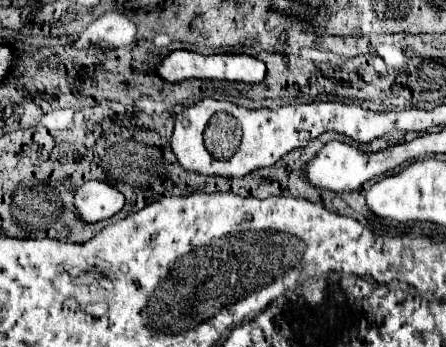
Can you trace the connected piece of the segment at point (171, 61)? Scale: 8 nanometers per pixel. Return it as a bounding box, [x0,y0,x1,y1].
[156,50,266,84]

